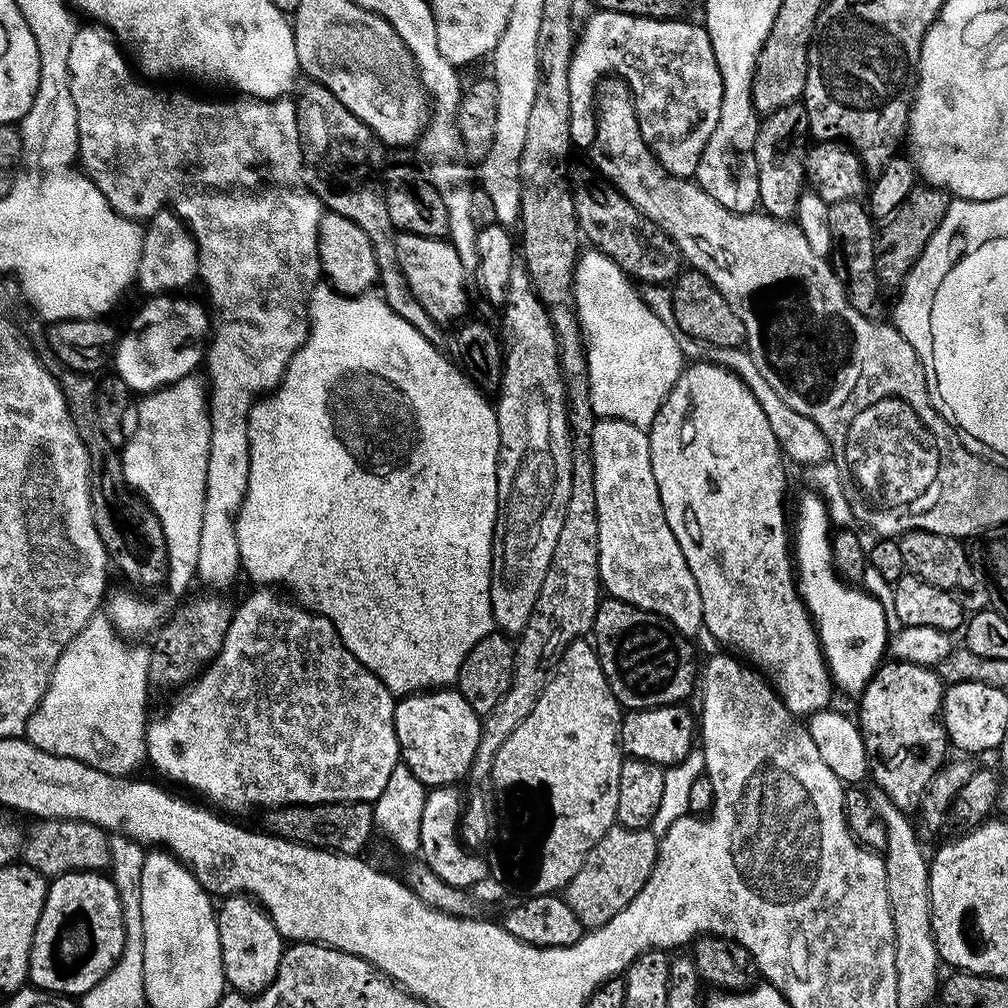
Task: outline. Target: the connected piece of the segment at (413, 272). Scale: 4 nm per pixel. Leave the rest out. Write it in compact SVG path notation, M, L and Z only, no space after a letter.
M396 232L396 260L401 275L410 287L411 295L415 296L426 312L441 326L455 325L469 315L468 312L468 267L462 258L458 258L458 250L454 250L451 240L438 236L423 236L409 232Z

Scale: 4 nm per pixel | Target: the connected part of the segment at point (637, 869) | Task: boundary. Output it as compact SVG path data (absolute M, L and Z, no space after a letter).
M614 826L602 834L602 838L586 854L586 862L582 862L582 870L574 874L574 878L563 889L564 901L574 910L578 922L586 930L591 930L610 922L622 906L630 906L634 894L646 886L650 874L654 870L656 855L660 849L657 833L651 828L621 828Z

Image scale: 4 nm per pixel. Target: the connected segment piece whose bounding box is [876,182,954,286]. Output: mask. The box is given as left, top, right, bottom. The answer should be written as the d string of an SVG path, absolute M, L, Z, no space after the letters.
M924 182L916 186L905 201L892 213L890 219L879 229L876 237L876 273L881 285L903 285L918 258L926 250L934 230L942 226L942 218L946 218L946 210L950 210L953 202L952 193L944 188L933 188Z

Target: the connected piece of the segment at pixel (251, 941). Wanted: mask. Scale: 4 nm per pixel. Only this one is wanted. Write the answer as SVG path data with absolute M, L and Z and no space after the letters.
M247 894L229 896L221 904L224 905L219 905L216 925L220 935L225 981L237 992L259 994L276 977L286 941L278 934L268 913L251 896Z

